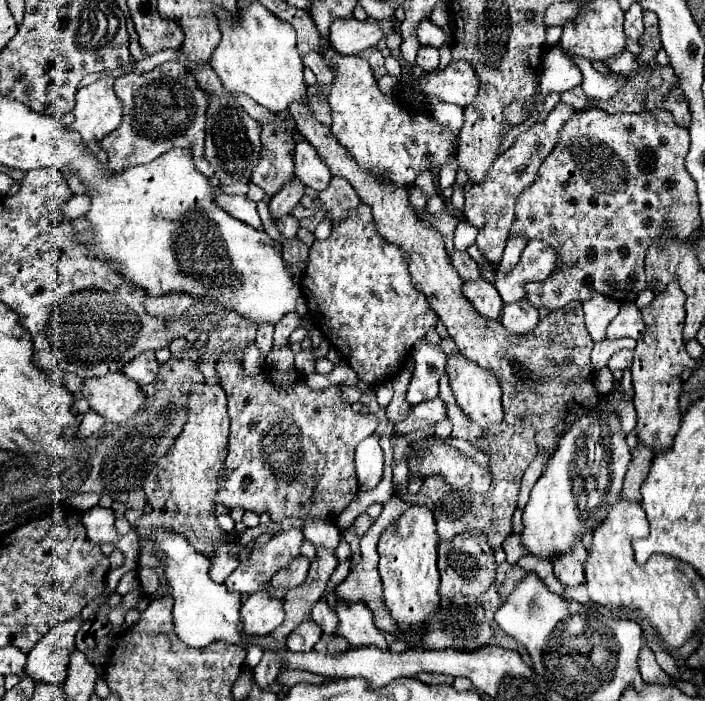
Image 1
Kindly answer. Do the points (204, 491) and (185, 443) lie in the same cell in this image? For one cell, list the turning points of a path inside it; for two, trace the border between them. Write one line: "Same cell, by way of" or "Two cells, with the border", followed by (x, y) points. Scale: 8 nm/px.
Same cell, by way of (193, 484)

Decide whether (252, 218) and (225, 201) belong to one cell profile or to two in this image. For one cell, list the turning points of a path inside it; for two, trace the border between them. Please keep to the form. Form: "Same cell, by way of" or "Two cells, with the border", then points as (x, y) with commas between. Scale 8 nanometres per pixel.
Same cell, by way of (239, 205)

